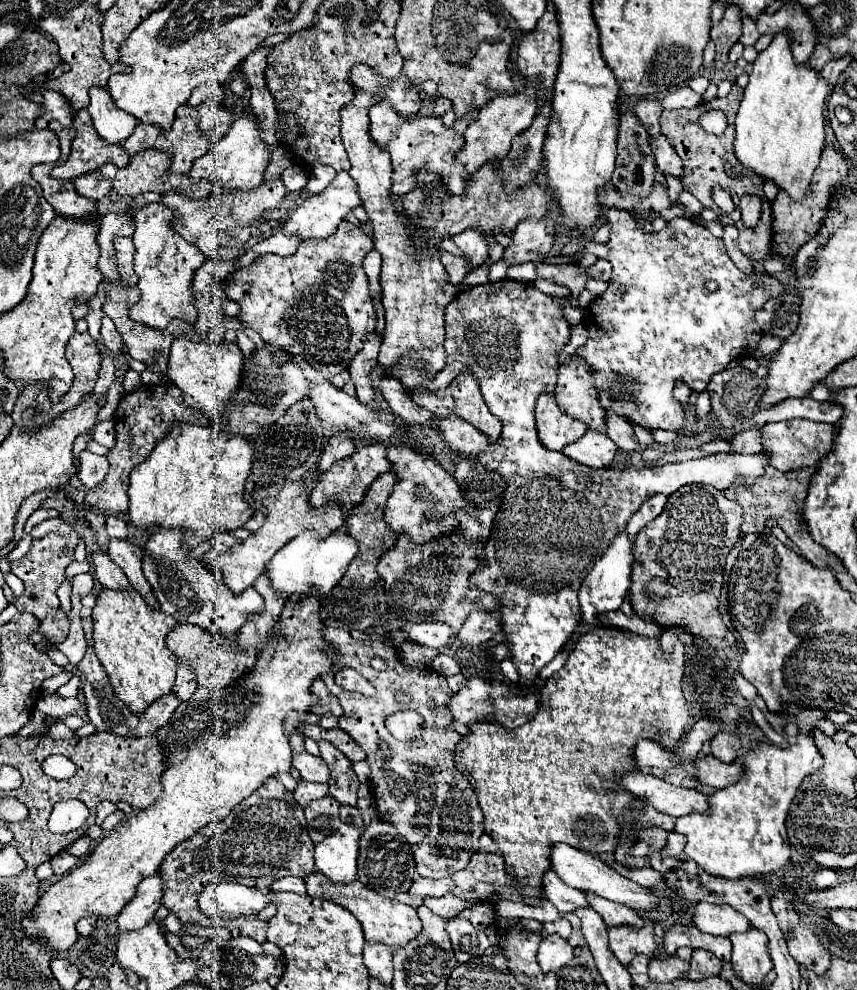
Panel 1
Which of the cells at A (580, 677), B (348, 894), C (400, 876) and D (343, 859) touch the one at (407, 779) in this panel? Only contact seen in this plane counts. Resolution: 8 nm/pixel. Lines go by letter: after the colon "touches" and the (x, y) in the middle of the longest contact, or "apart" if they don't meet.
A: touches (470, 784)
B: apart
C: touches (402, 837)
D: apart

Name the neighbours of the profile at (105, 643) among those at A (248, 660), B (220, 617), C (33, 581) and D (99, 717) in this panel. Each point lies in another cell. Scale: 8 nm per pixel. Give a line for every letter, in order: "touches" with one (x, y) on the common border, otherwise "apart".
A: touches (169, 648)
B: touches (168, 614)
C: apart
D: touches (109, 681)

